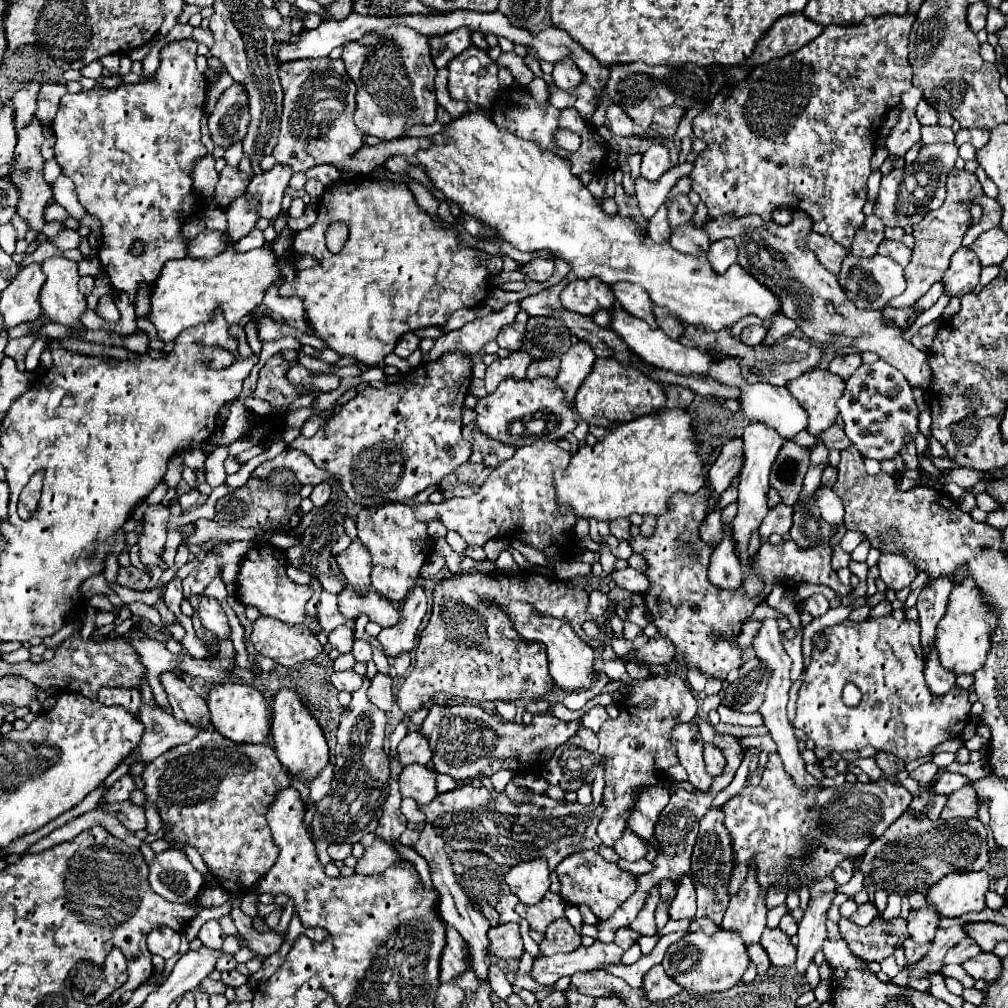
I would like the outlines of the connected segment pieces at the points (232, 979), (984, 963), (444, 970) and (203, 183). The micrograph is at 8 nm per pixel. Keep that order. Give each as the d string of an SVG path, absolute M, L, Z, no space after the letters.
M229 970L229 972L223 972L221 980L223 980L227 986L231 986L231 988L237 988L237 986L241 986L241 984L247 984L247 982L249 982L249 978L245 978L243 974L239 974L237 970Z
M981 952L979 956L965 960L961 966L973 980L985 980L991 984L1001 972L1001 958L991 952Z
M447 926L447 946L443 950L443 958L441 958L441 982L451 982L457 976L461 976L461 972L469 970L469 960L465 960L467 950L465 950L465 940L461 940L461 934L453 928Z
M211 154L201 158L193 170L193 188L201 198L211 198L217 186L219 174L215 170L215 160Z

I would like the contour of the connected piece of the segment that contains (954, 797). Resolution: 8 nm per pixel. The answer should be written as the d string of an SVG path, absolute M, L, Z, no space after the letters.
M965 786L957 792L953 792L941 812L943 820L951 818L975 818L979 810L977 802L977 792L973 792L973 786Z

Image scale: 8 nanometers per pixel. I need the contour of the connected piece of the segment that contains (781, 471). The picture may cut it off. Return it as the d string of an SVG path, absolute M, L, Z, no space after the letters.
M787 440L773 462L773 472L769 474L771 488L779 488L781 500L789 506L797 500L797 490L803 488L803 478L809 468L809 448L801 448L795 442Z

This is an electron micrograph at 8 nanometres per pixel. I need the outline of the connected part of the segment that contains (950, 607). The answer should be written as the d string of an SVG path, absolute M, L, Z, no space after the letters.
M965 578L963 582L957 582L949 594L949 602L947 602L947 614L939 620L937 624L937 652L939 652L939 660L941 666L961 674L961 672L969 672L975 674L975 670L979 670L985 662L985 656L989 652L989 638L995 630L997 624L997 610L993 610L981 596L979 588L975 586L975 582L971 578Z

